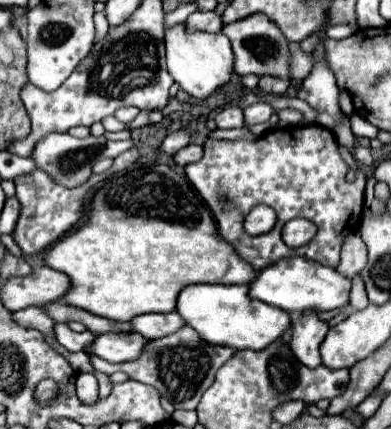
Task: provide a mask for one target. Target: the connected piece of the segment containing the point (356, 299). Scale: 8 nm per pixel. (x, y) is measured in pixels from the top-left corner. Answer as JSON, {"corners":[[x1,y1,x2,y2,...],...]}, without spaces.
{"corners":[[355,275,353,289,351,289,351,295,349,295,349,307,353,311,361,311,367,305,369,305,369,301,367,301,367,293,365,293,365,285,361,281,361,275]]}

